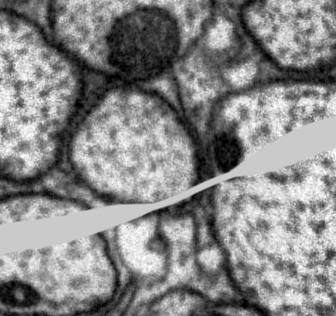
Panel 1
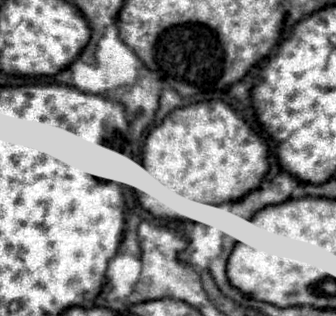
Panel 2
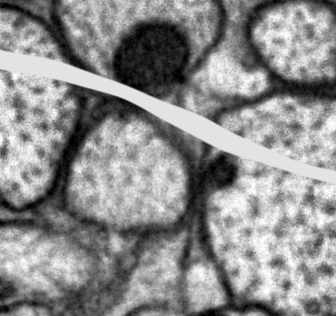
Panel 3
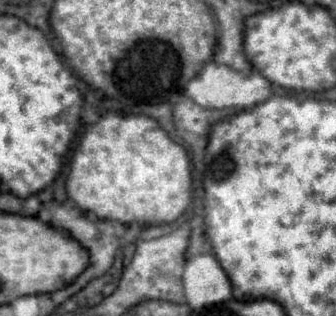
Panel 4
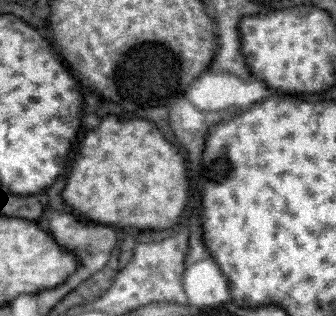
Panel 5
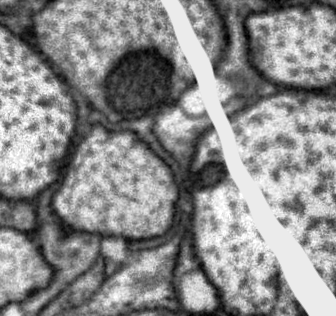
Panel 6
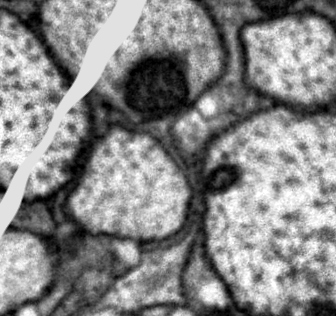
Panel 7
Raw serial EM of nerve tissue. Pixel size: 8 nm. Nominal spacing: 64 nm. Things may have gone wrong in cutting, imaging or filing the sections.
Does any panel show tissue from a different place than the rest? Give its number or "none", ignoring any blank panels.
none

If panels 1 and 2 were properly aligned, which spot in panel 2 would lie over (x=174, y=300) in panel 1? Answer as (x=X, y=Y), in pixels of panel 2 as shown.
(x=160, y=303)

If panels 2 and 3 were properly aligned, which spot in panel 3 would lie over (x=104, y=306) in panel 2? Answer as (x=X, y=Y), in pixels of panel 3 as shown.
(x=224, y=305)

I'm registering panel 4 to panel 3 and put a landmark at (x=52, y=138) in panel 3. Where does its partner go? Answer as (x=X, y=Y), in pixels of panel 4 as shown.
(x=55, y=129)

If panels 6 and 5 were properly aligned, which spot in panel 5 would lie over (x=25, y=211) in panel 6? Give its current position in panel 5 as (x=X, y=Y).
(x=33, y=206)

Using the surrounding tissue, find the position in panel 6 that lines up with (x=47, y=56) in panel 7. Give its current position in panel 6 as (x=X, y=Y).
(x=45, y=66)

